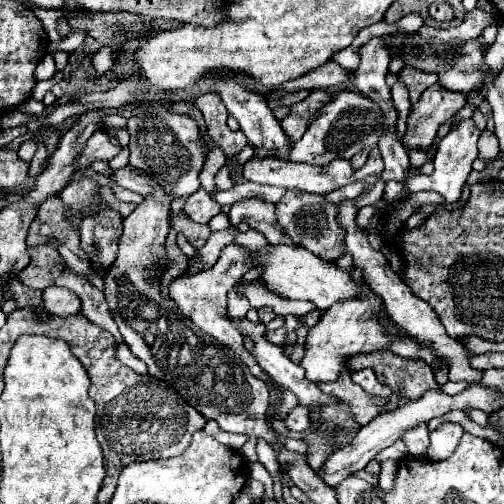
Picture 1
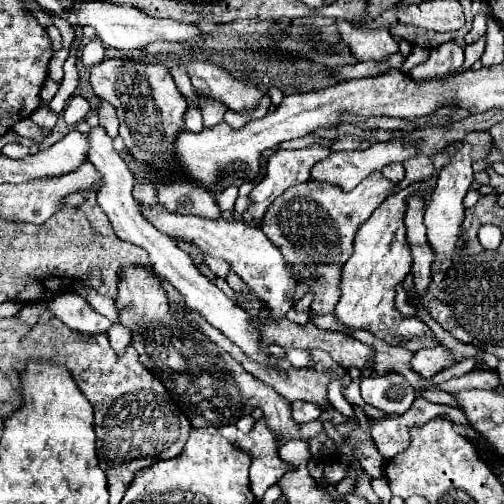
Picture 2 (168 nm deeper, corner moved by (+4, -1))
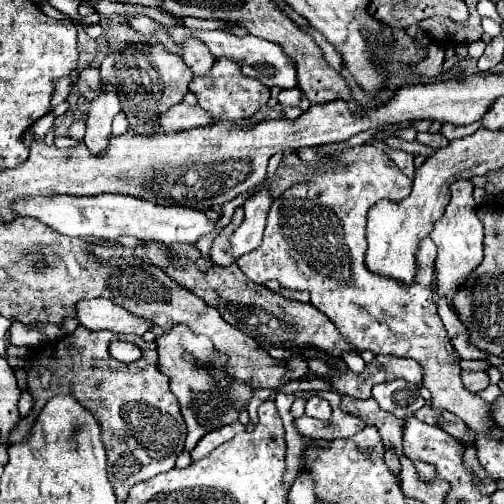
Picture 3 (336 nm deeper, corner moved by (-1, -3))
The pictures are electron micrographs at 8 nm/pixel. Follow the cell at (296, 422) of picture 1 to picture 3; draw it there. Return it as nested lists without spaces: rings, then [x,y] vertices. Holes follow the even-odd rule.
[[[310,397],[308,403],[306,403],[306,415],[308,417],[314,417],[314,419],[326,421],[332,415],[332,407],[330,407],[328,401],[324,401],[320,397]]]

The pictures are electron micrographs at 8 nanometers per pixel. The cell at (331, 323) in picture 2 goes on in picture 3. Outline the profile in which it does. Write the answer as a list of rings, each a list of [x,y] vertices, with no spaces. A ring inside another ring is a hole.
[[[462,371],[462,383],[470,393],[478,393],[490,385],[490,379],[484,371]]]

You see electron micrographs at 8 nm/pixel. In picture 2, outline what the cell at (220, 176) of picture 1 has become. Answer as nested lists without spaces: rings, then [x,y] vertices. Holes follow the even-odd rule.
[[[199,95],[199,109],[203,113],[203,125],[205,127],[215,127],[215,125],[223,121],[223,116],[227,107],[215,99],[209,99],[209,97],[203,97]]]

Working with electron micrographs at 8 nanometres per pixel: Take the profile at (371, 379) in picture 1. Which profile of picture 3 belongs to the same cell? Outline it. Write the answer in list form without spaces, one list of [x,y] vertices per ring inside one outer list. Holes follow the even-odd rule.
[[[394,379],[390,383],[376,385],[376,389],[372,389],[372,397],[384,411],[390,411],[400,419],[414,415],[426,403],[420,397],[418,387],[404,379]]]

